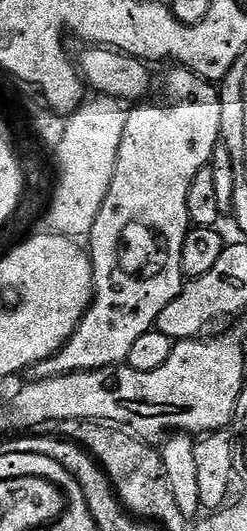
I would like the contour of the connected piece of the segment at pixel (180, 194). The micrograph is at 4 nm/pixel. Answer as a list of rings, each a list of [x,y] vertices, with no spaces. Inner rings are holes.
[[[181,66],[171,69],[166,76],[166,96],[170,99],[167,104],[142,102],[127,111],[112,186],[88,237],[90,265],[94,271],[94,300],[66,345],[55,356],[49,356],[37,365],[39,377],[67,376],[73,372],[125,365],[135,342],[152,331],[160,314],[164,314],[164,306],[171,304],[182,292],[182,251],[184,238],[192,227],[188,214],[188,189],[192,187],[192,178],[209,165],[214,147],[220,142],[222,97],[211,81]]]

